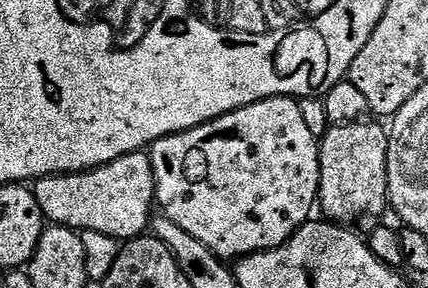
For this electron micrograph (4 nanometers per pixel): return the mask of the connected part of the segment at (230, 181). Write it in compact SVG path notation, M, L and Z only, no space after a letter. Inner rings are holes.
M269 97L195 129L174 133L148 149L157 208L221 259L275 249L311 220L310 212L316 209L320 183L318 143L319 138L308 131L293 97Z

